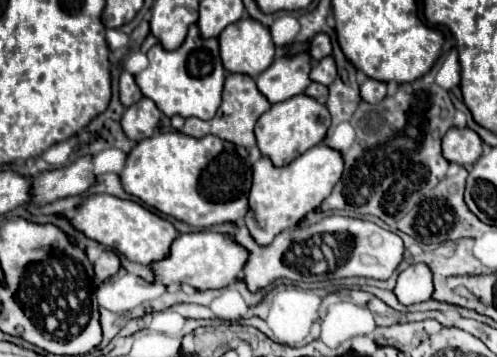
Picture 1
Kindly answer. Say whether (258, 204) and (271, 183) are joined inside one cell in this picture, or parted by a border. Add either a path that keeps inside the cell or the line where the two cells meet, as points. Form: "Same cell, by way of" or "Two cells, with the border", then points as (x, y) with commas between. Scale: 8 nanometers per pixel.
Same cell, by way of (267, 195)

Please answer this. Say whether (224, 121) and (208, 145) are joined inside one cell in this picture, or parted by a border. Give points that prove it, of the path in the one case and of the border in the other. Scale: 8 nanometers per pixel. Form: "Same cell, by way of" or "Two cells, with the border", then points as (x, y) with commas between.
Two cells, with the border (181, 131), (195, 138), (203, 138), (203, 136), (208, 135), (218, 136), (233, 144), (244, 146), (248, 151), (251, 151)

